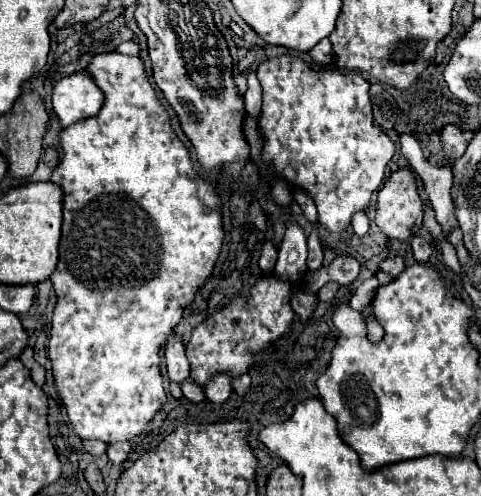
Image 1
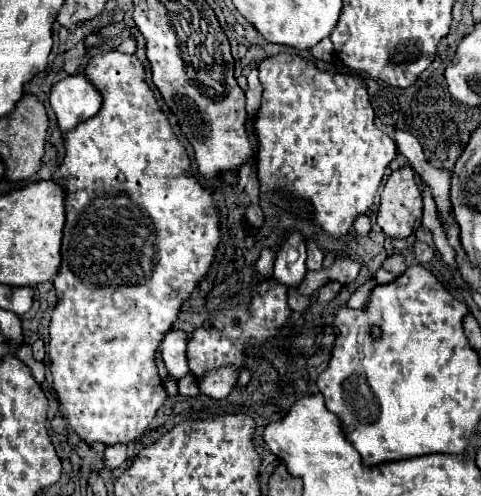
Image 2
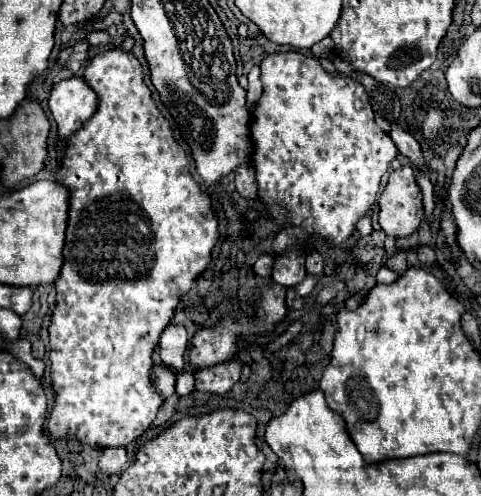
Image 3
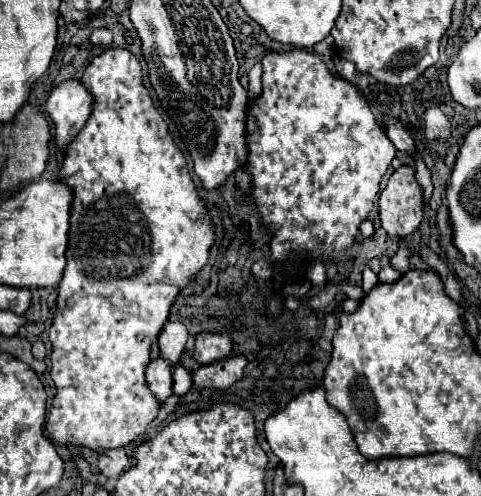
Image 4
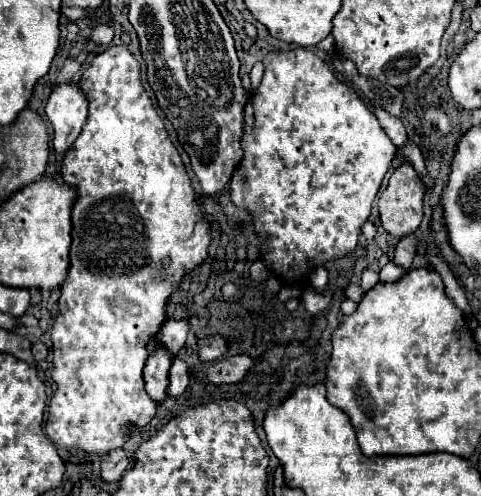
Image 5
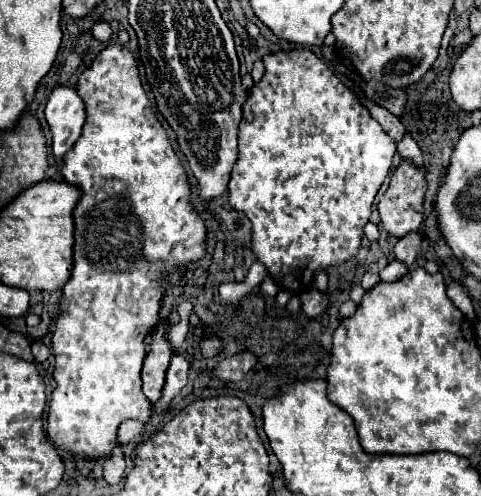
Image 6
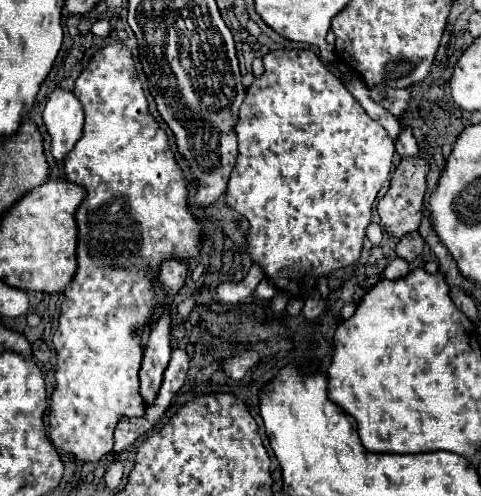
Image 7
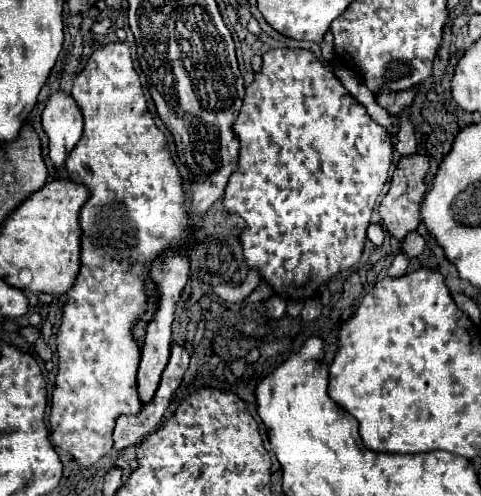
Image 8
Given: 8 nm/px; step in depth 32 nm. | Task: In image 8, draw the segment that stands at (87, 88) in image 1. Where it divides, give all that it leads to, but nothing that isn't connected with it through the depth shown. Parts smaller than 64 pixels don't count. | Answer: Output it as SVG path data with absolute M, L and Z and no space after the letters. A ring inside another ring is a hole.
M70 94L50 96L42 112L42 128L48 136L48 156L54 168L62 170L66 156L82 138L82 112Z

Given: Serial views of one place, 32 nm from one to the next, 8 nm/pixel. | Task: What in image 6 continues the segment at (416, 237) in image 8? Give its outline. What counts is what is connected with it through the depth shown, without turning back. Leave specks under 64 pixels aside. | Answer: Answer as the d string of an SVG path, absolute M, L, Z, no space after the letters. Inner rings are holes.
M410 232L408 236L398 240L398 244L394 246L394 254L400 262L410 266L414 262L414 258L418 256L420 248L422 248L422 236L418 232Z

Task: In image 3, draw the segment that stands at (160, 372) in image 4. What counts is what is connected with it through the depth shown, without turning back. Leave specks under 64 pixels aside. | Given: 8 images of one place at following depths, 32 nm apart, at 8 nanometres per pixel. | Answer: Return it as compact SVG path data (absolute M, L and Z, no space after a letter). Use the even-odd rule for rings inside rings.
M164 362L152 366L150 378L152 378L154 390L156 390L162 398L170 398L170 396L174 394L174 380L176 380L176 378L172 376L170 368L168 368Z

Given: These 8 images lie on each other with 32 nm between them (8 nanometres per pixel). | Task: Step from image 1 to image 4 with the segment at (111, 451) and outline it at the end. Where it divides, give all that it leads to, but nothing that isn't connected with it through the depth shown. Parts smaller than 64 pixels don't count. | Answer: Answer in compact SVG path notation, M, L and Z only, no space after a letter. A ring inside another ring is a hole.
M118 448L118 450L112 450L112 452L104 452L100 456L100 470L104 468L108 472L108 474L102 472L104 478L120 478L122 472L126 470L126 464L128 464L128 458L126 458L124 448Z

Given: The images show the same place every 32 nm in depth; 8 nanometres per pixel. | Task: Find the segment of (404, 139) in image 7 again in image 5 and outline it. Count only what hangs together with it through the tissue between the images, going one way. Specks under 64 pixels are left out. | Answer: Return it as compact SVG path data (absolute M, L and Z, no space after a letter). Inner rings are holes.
M408 140L408 144L404 146L404 148L398 148L400 150L400 154L420 172L420 178L424 180L424 184L426 184L426 188L430 188L430 178L426 176L426 166L424 166L424 156L422 156L422 152L420 152L420 148L412 142L412 140Z

